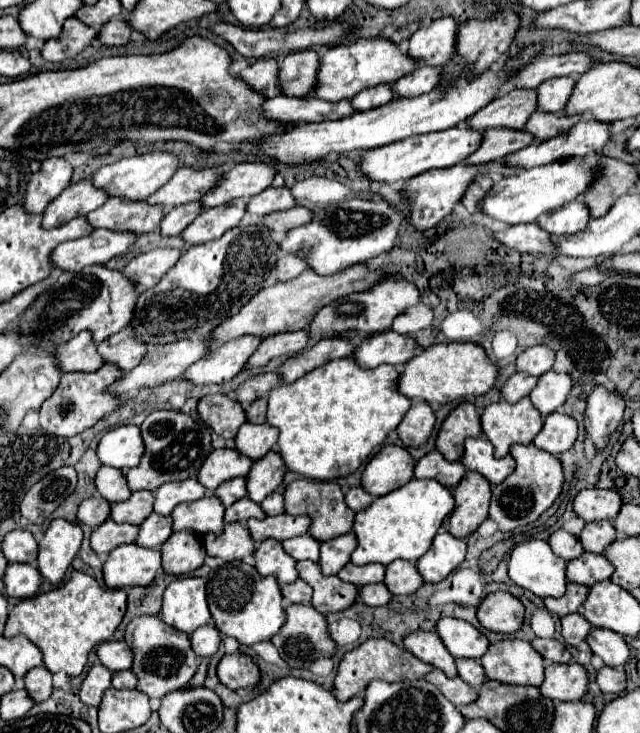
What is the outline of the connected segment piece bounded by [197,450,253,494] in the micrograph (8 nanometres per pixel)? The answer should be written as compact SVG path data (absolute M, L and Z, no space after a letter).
M213 450L201 466L197 478L207 488L207 494L213 494L221 482L247 476L251 464L253 460L237 450Z

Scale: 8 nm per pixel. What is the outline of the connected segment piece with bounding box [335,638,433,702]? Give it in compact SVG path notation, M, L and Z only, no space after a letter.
M369 638L359 648L347 652L339 664L337 678L335 678L335 698L337 700L349 700L357 696L359 692L365 692L367 684L371 680L385 680L385 682L403 682L403 680L419 680L427 672L431 672L433 666L427 662L419 662L411 652L405 648L395 646L393 642L385 638Z

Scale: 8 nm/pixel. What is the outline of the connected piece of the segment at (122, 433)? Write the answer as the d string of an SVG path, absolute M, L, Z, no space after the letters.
M119 426L109 430L97 448L97 456L105 466L119 470L135 468L145 452L139 426Z

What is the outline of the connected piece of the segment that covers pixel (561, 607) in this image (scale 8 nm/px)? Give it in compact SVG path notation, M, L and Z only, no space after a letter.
M567 584L567 592L561 598L547 598L545 606L549 612L557 614L557 616L567 616L573 614L581 608L581 604L585 602L589 594L589 588L583 584Z

